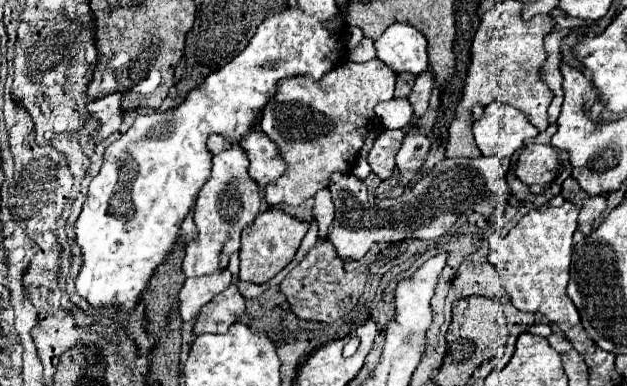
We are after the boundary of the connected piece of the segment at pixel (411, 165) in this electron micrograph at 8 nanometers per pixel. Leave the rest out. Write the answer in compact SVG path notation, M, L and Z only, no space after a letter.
M411 129L405 137L399 153L397 153L397 167L401 171L399 179L401 185L409 185L409 181L415 177L415 171L421 167L421 163L427 159L429 153L429 139L423 129Z

